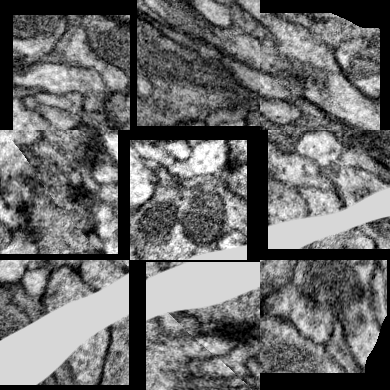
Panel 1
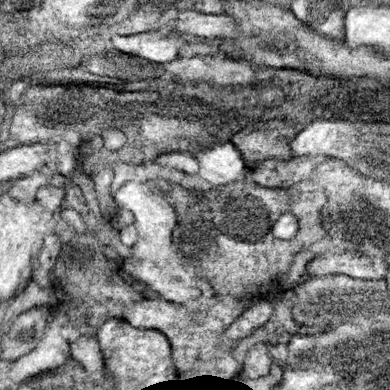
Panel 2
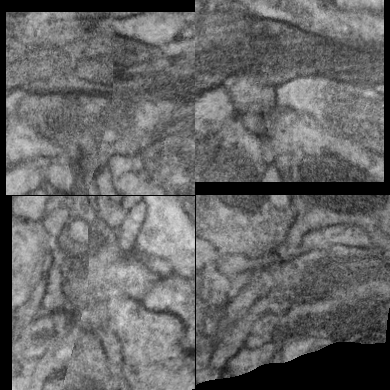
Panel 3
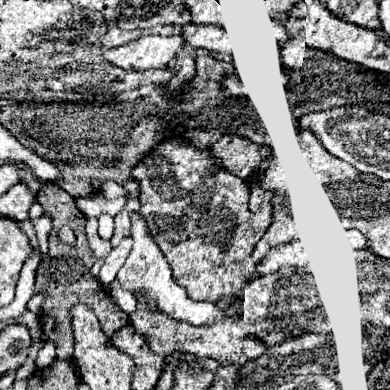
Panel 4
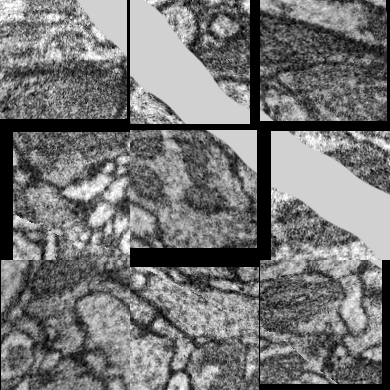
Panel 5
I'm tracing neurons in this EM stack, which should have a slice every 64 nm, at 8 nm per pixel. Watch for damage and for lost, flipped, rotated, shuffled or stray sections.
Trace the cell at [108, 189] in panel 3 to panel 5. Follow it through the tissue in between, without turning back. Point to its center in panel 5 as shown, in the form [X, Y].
[99, 217]

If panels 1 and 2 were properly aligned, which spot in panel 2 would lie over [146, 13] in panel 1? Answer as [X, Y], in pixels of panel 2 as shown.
[97, 81]

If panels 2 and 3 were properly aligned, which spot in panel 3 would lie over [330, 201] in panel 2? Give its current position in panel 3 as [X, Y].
[307, 156]

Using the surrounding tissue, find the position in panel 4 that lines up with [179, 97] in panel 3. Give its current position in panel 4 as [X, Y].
[165, 129]

